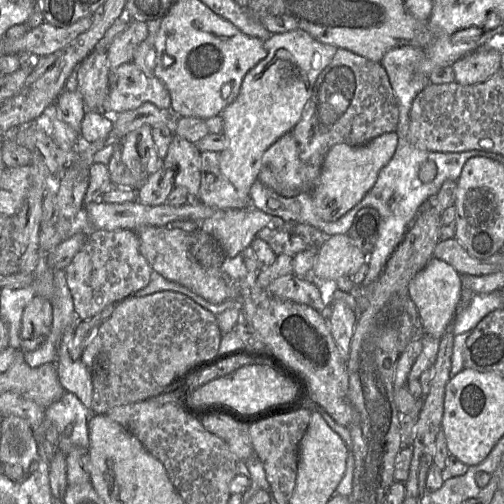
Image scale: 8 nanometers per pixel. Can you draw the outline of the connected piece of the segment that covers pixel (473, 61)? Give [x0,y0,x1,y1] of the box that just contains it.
[452,47,502,85]

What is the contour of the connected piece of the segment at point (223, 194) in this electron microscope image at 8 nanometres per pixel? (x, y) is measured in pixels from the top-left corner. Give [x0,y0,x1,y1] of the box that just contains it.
[197,151,251,210]

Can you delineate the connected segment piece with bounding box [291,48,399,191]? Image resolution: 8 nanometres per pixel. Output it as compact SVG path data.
M338 48L330 64L317 78L302 117L291 131L299 148L303 191L312 191L316 186L325 156L334 145L341 143L350 146L365 145L384 133L396 132L398 121L398 102L381 62L374 62L349 50Z

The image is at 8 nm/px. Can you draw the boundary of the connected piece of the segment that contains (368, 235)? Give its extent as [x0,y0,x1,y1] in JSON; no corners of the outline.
[348,207,379,256]

